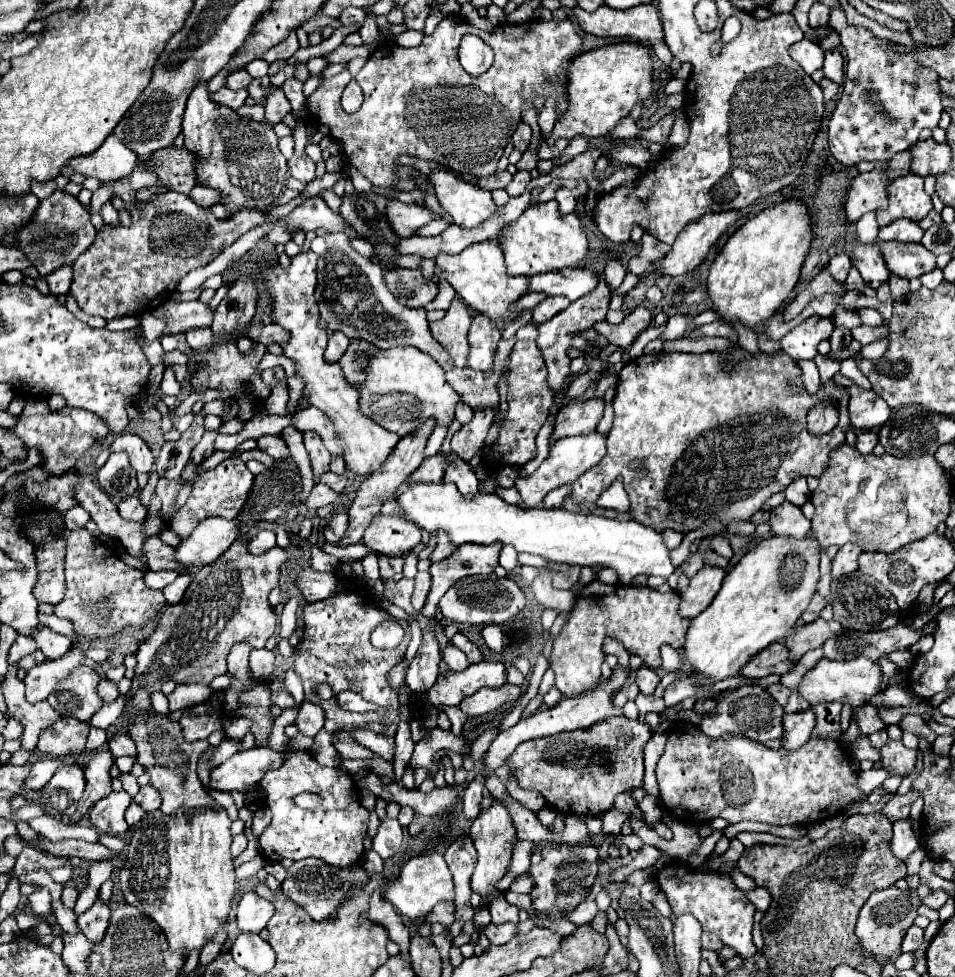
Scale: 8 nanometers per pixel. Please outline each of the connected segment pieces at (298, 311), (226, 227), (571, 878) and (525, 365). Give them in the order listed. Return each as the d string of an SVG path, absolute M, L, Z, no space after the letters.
M306 250L306 252L300 252L298 256L290 258L288 268L282 268L280 262L274 262L272 266L264 266L264 264L268 264L268 258L262 258L262 260L256 258L256 264L262 270L270 300L274 304L272 322L290 332L290 338L286 342L282 342L280 346L284 350L284 356L288 356L294 362L296 376L300 376L304 380L302 398L310 406L316 406L318 410L322 410L328 420L332 420L332 424L336 428L336 436L342 440L346 468L356 476L368 476L382 468L386 458L394 452L394 446L398 444L400 434L388 432L388 430L376 426L372 420L368 420L358 408L358 390L344 378L340 364L328 362L324 358L328 334L326 334L326 330L322 330L318 326L320 312L318 312L316 298L314 298L316 260L318 260L318 256L312 250Z
M164 192L158 200L142 202L142 206L126 204L126 210L130 212L132 224L128 228L104 224L104 228L98 230L94 244L72 264L74 276L70 294L86 314L102 316L104 320L114 320L122 316L142 316L144 312L156 310L172 298L182 276L186 276L194 268L212 262L226 246L234 244L242 234L246 234L250 228L262 224L268 218L266 212L242 210L230 220L218 220L206 208L200 208L188 196L178 192Z
M536 844L530 856L528 876L534 878L536 888L530 894L536 910L550 914L552 918L562 918L560 912L572 912L590 892L598 874L598 850L586 844Z
M518 340L512 348L512 364L508 376L508 420L504 422L496 446L492 448L492 464L496 466L524 466L536 456L536 434L542 428L554 394L548 386L548 370L540 348L534 340Z

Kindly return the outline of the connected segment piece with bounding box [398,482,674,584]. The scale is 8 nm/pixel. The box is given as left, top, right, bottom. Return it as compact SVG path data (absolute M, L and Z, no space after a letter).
M442 482L412 484L410 490L398 498L398 502L404 508L408 520L418 524L420 528L426 528L428 532L438 532L438 528L444 528L456 546L466 542L502 542L512 544L516 552L530 552L550 562L580 566L600 564L614 568L622 584L632 584L634 576L638 574L668 578L674 572L662 536L632 520L620 522L604 516L574 516L562 508L520 508L508 504L498 494L462 496L454 484Z

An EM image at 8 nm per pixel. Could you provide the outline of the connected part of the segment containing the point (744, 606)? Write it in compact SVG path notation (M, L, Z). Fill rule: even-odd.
M764 536L754 548L750 548L740 562L726 574L720 592L712 600L712 604L698 614L688 628L686 634L686 646L684 646L684 656L686 664L692 666L694 672L706 674L714 680L724 680L730 676L736 676L748 660L760 652L762 648L770 646L772 642L784 640L788 632L794 628L802 612L808 608L816 584L820 580L820 544L818 540L806 536L804 540L794 540L788 536Z

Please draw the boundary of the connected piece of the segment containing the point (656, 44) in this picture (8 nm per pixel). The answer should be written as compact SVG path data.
M602 4L596 12L584 12L582 8L574 8L574 14L576 14L576 24L588 32L588 34L594 34L594 36L600 36L600 38L630 38L630 40L638 40L638 42L644 42L648 46L654 48L656 56L660 58L660 62L664 62L666 66L670 66L672 62L672 52L668 50L668 46L664 44L664 32L662 32L662 24L660 24L660 14L658 14L658 8L652 6L652 4L640 4L640 6L634 6L634 8L628 8L628 10L614 10L606 4Z

